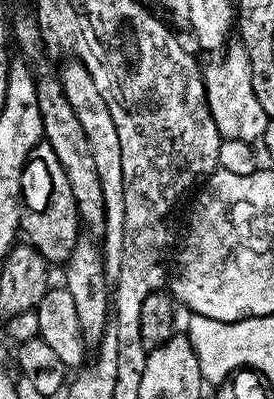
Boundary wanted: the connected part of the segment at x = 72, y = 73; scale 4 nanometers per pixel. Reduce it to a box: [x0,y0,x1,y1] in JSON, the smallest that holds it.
[62,63,125,274]

